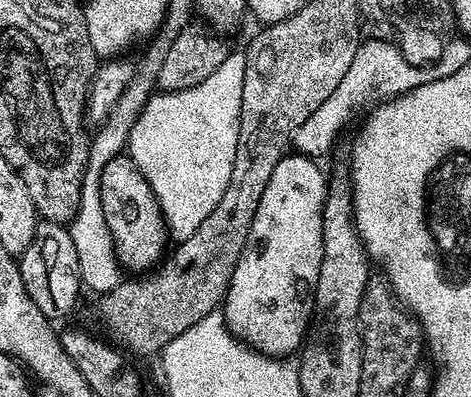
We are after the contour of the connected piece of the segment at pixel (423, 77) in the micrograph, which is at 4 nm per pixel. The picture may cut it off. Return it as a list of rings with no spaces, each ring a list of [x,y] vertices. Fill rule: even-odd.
[[[376,38],[363,39],[353,57],[352,67],[344,74],[336,89],[312,112],[304,124],[300,126],[291,138],[293,149],[303,157],[315,160],[329,152],[333,146],[338,132],[347,124],[353,116],[356,102],[362,101],[370,88],[384,94],[382,96],[395,96],[405,94],[408,91],[426,83],[430,79],[427,65],[413,64],[404,56],[397,43]]]

